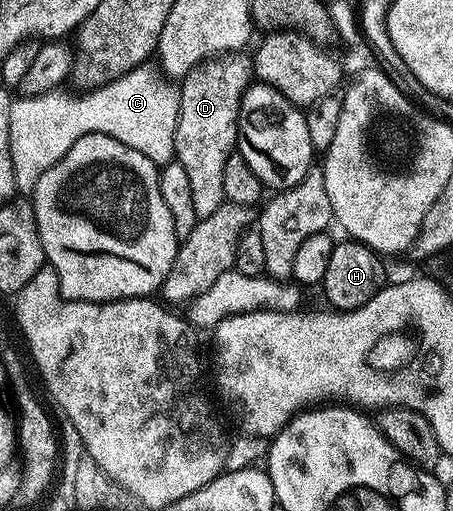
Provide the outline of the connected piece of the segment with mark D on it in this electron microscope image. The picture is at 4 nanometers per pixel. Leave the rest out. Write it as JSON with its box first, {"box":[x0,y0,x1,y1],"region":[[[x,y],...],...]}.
{"box":[174,55,253,218],"region":[[[235,55],[230,60],[217,59],[206,67],[196,69],[182,80],[183,89],[178,90],[179,122],[175,136],[174,160],[179,161],[189,175],[189,188],[193,191],[193,211],[197,211],[199,218],[213,215],[213,211],[217,211],[217,207],[224,203],[221,178],[225,172],[225,159],[229,159],[239,140],[239,103],[252,81],[253,69],[248,58],[246,61],[243,55]]]}

